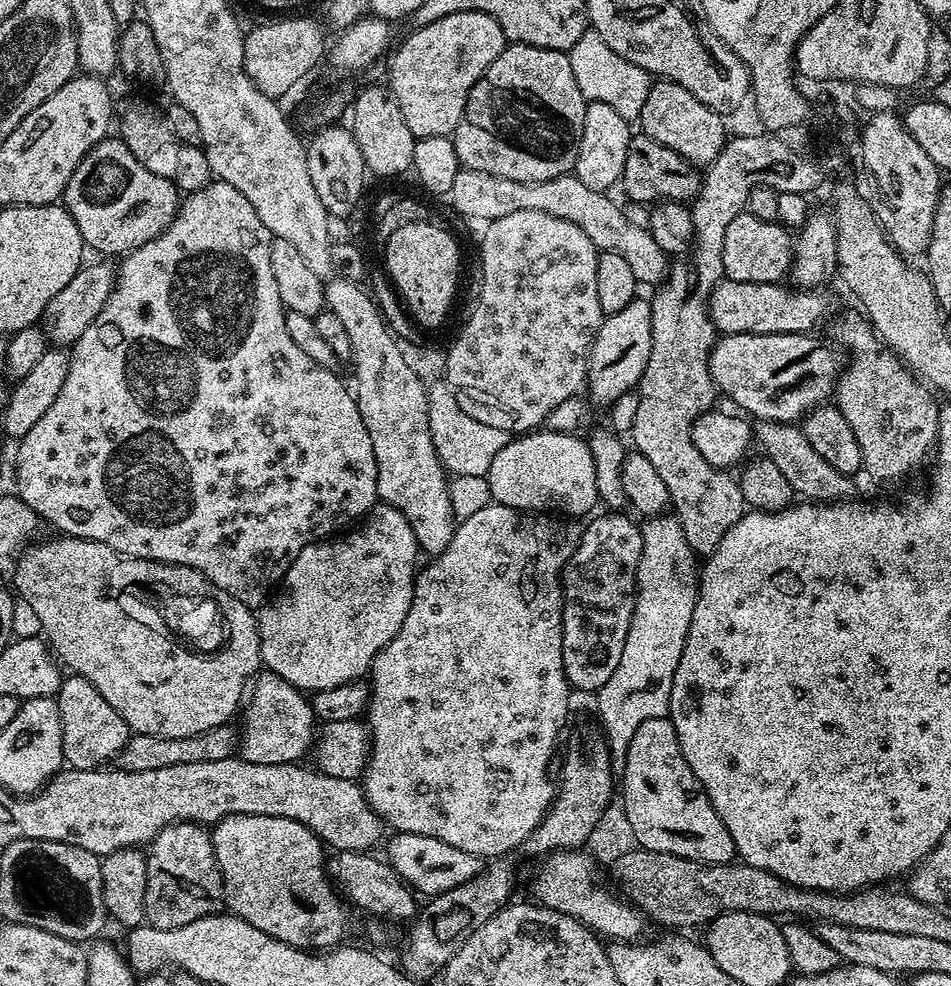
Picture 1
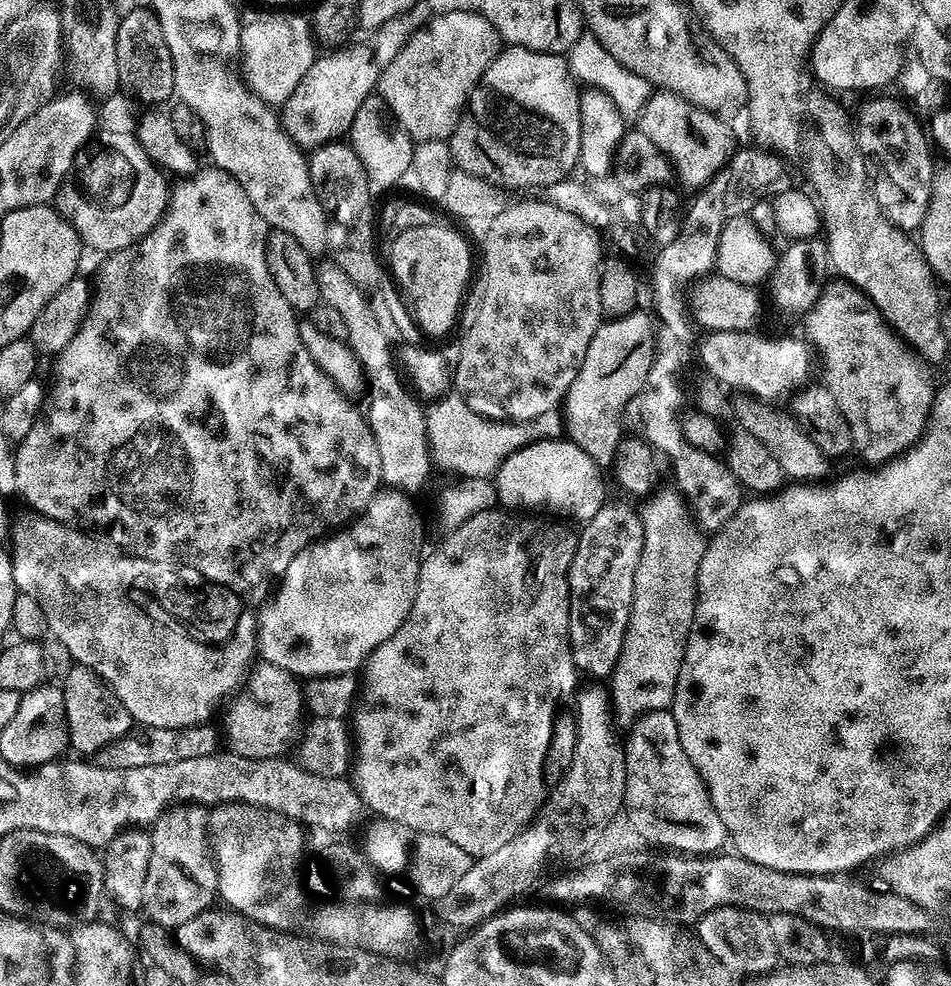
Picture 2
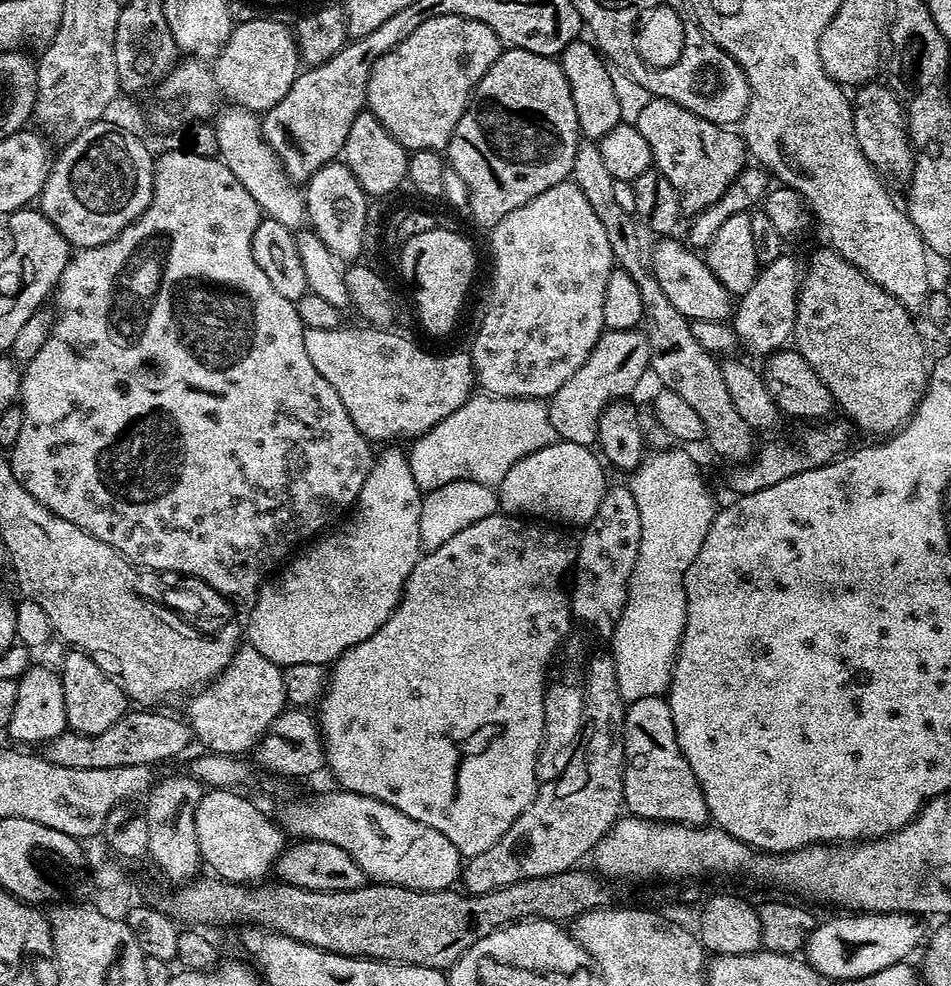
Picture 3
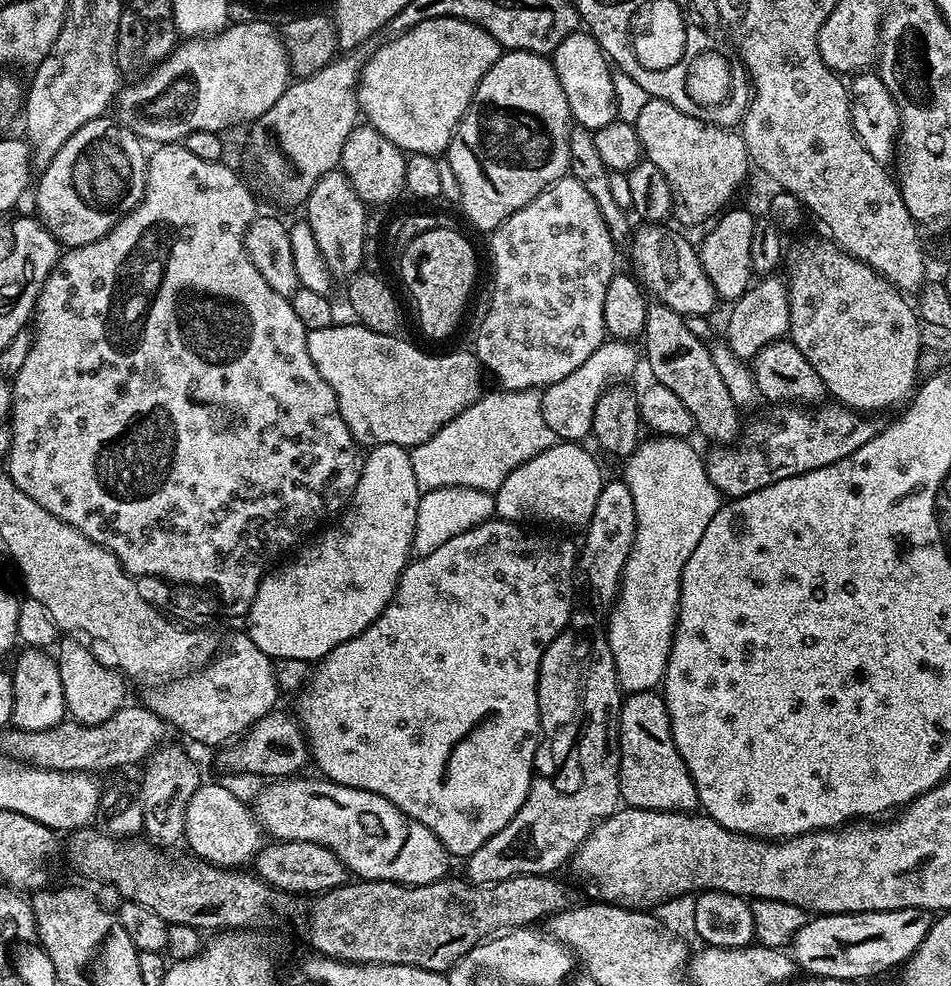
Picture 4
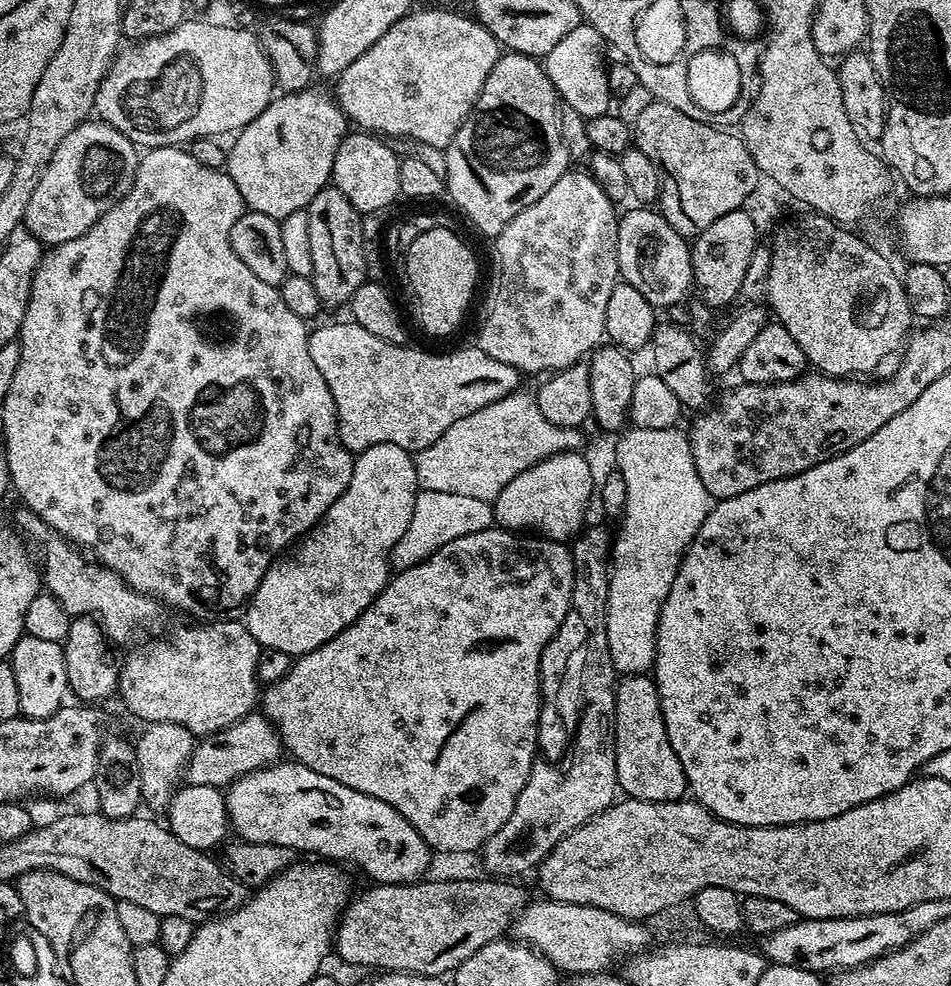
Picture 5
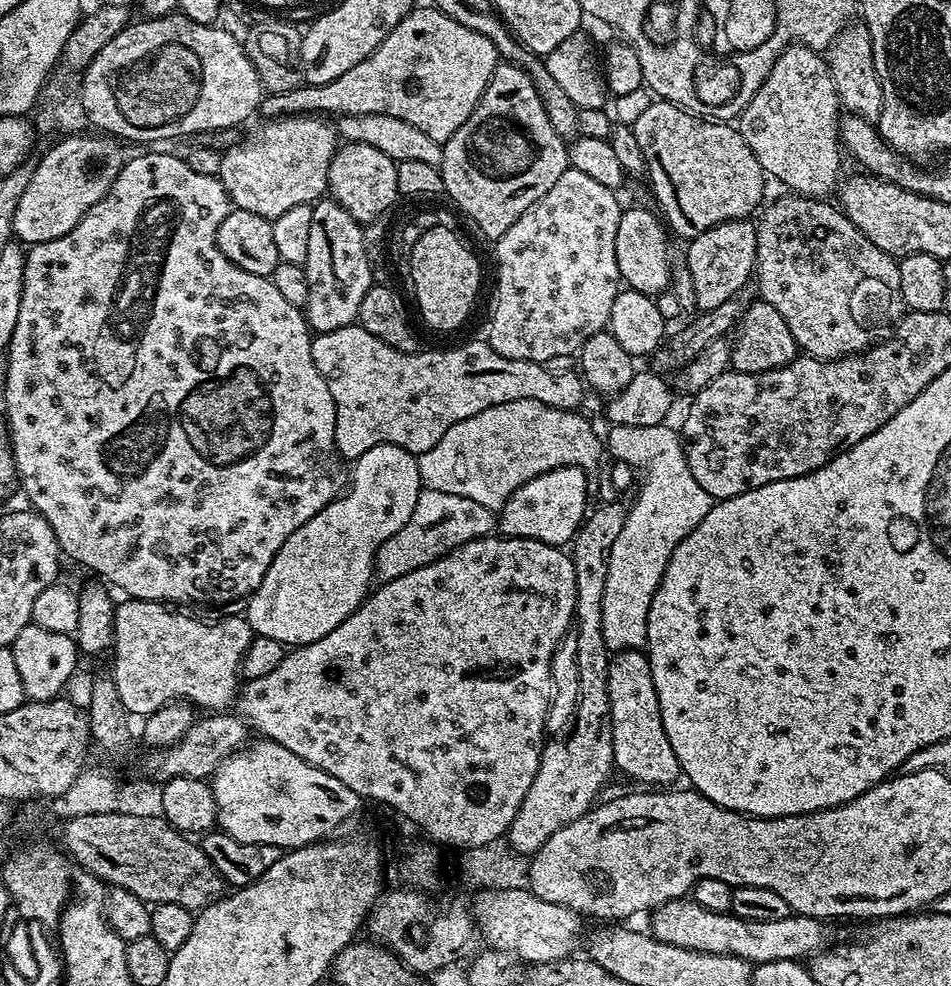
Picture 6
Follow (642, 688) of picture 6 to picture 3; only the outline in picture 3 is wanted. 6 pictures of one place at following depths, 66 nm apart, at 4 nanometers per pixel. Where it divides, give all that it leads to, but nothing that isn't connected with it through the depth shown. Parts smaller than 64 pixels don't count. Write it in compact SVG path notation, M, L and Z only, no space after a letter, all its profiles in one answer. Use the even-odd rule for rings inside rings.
M664 696L631 701L624 710L624 806L643 820L704 826L709 823L706 798L678 746L674 718Z

